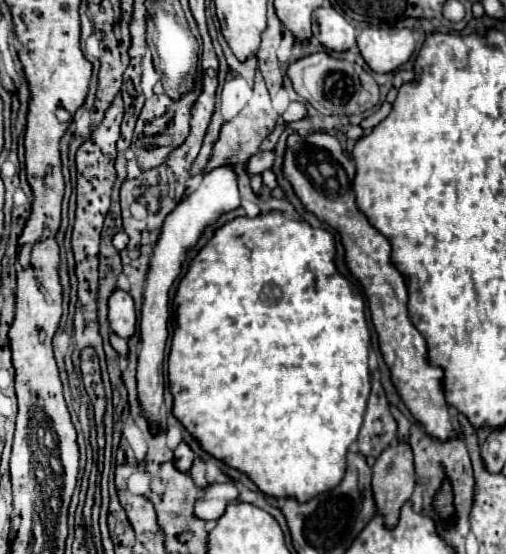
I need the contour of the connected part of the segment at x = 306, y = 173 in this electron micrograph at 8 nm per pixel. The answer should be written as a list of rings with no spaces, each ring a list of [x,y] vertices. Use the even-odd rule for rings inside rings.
[[[291,133],[287,137],[285,145],[285,159],[283,159],[283,175],[291,183],[295,195],[303,203],[303,207],[313,213],[319,221],[329,223],[333,229],[341,233],[341,243],[345,249],[345,263],[351,271],[351,275],[361,283],[365,289],[373,325],[379,335],[379,349],[383,353],[383,359],[391,371],[391,381],[405,403],[405,407],[411,411],[413,417],[417,417],[419,423],[425,425],[427,433],[447,441],[459,435],[451,421],[449,421],[449,407],[443,397],[443,369],[433,367],[427,363],[427,343],[423,335],[413,327],[409,315],[407,315],[407,287],[403,281],[403,275],[393,267],[391,263],[391,243],[369,225],[367,217],[361,215],[355,207],[355,193],[353,193],[353,175],[351,175],[351,163],[349,159],[337,157],[335,153],[321,151],[327,149],[325,143],[321,145],[309,145],[309,139]],[[321,159],[327,159],[329,165],[335,167],[335,177],[323,177],[317,163]]]

